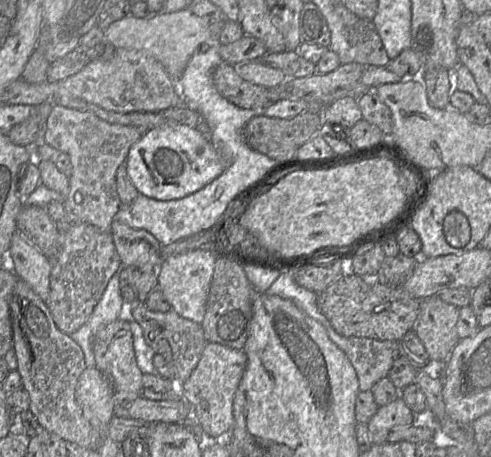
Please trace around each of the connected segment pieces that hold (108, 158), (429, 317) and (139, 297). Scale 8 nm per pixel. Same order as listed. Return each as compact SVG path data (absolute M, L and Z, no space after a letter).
M53 103L44 139L53 148L68 154L71 160L70 188L64 207L72 225L85 223L111 232L111 224L122 205L116 188L116 173L125 162L130 148L143 135L136 128L110 124L92 113Z
M435 295L422 300L414 331L423 343L431 364L445 362L460 340L457 333L459 308Z
M160 265L128 266L120 273L120 293L126 305L144 303L151 291L158 288Z

